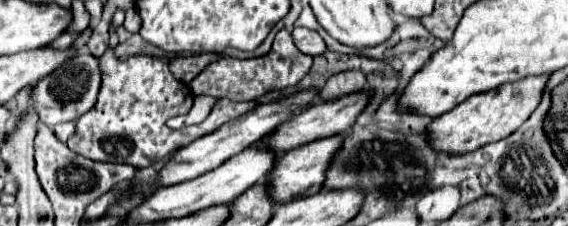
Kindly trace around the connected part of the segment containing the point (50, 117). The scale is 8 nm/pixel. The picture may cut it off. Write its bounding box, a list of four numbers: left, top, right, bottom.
[31,53,101,127]

